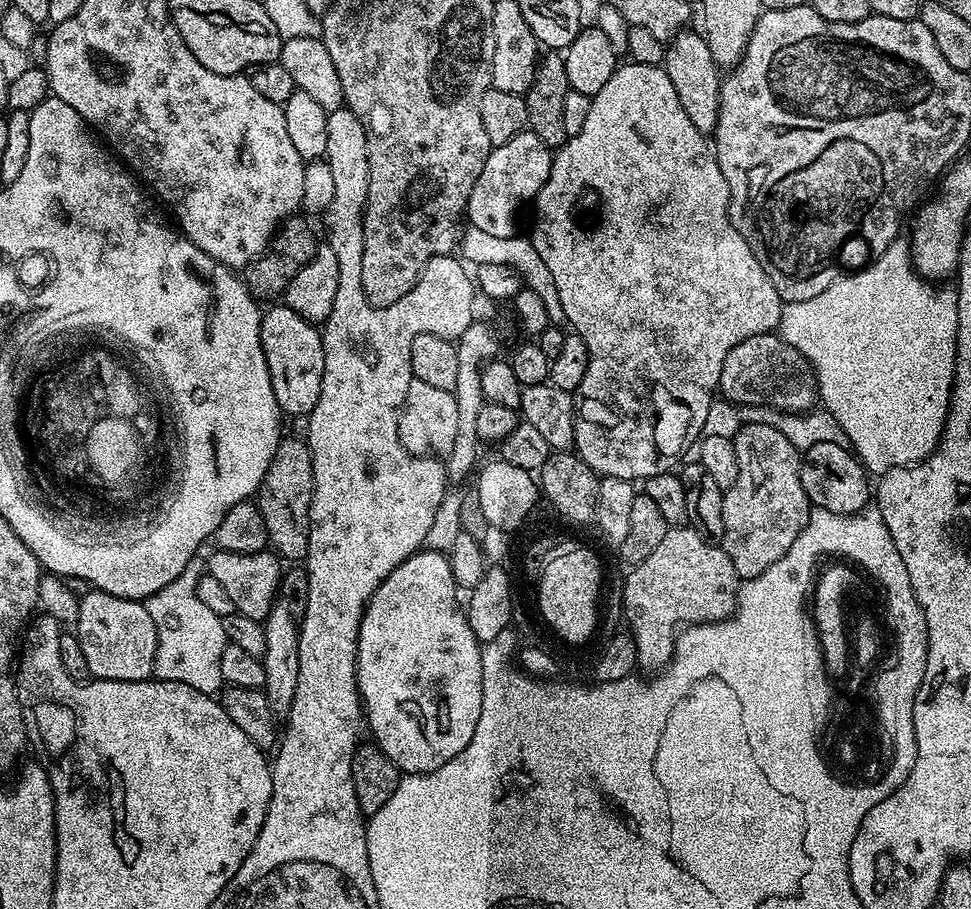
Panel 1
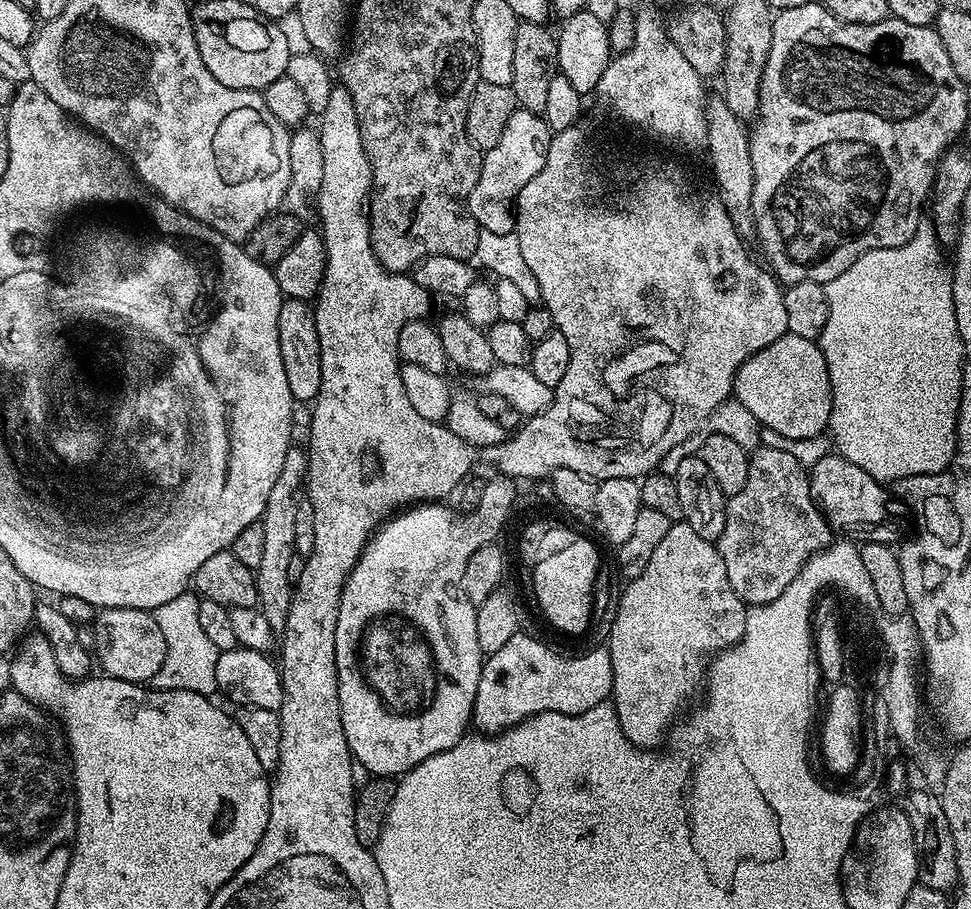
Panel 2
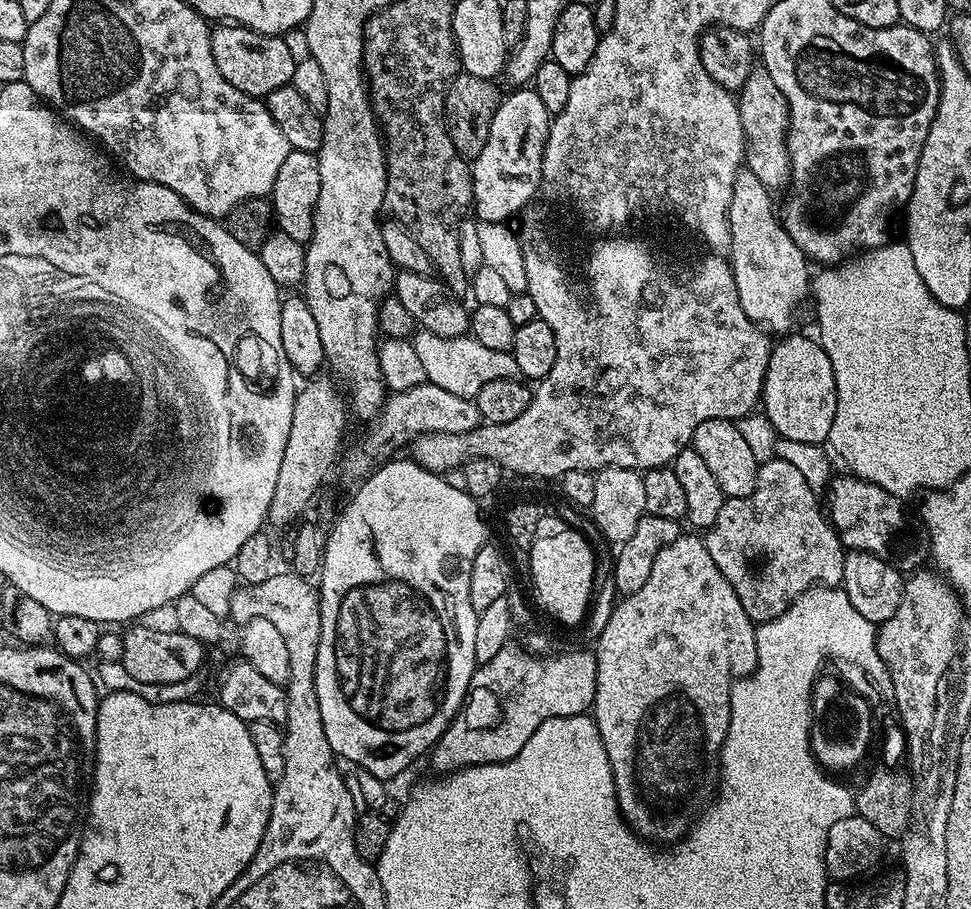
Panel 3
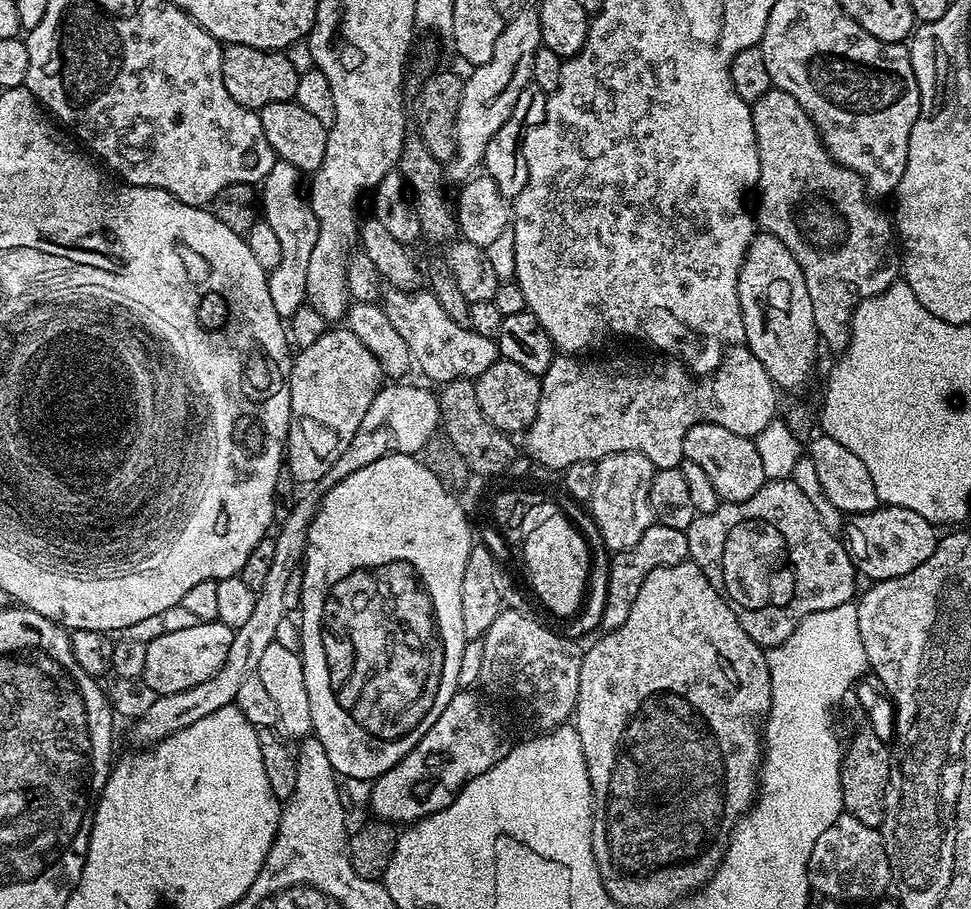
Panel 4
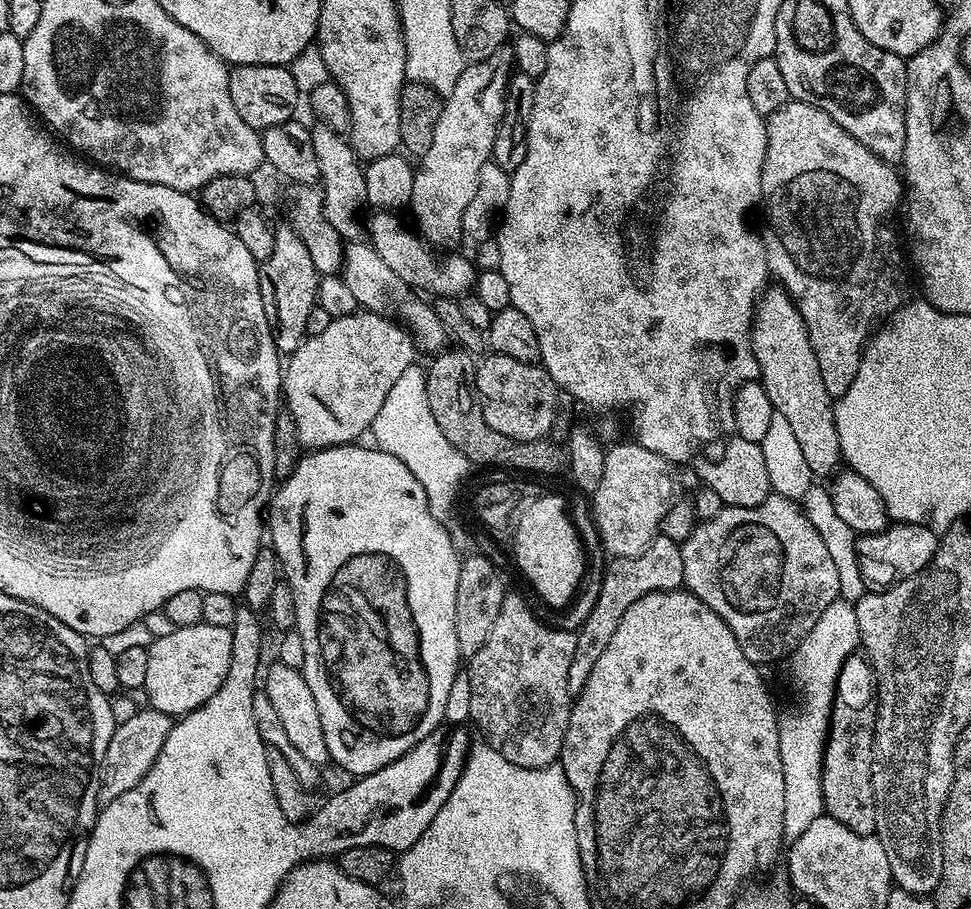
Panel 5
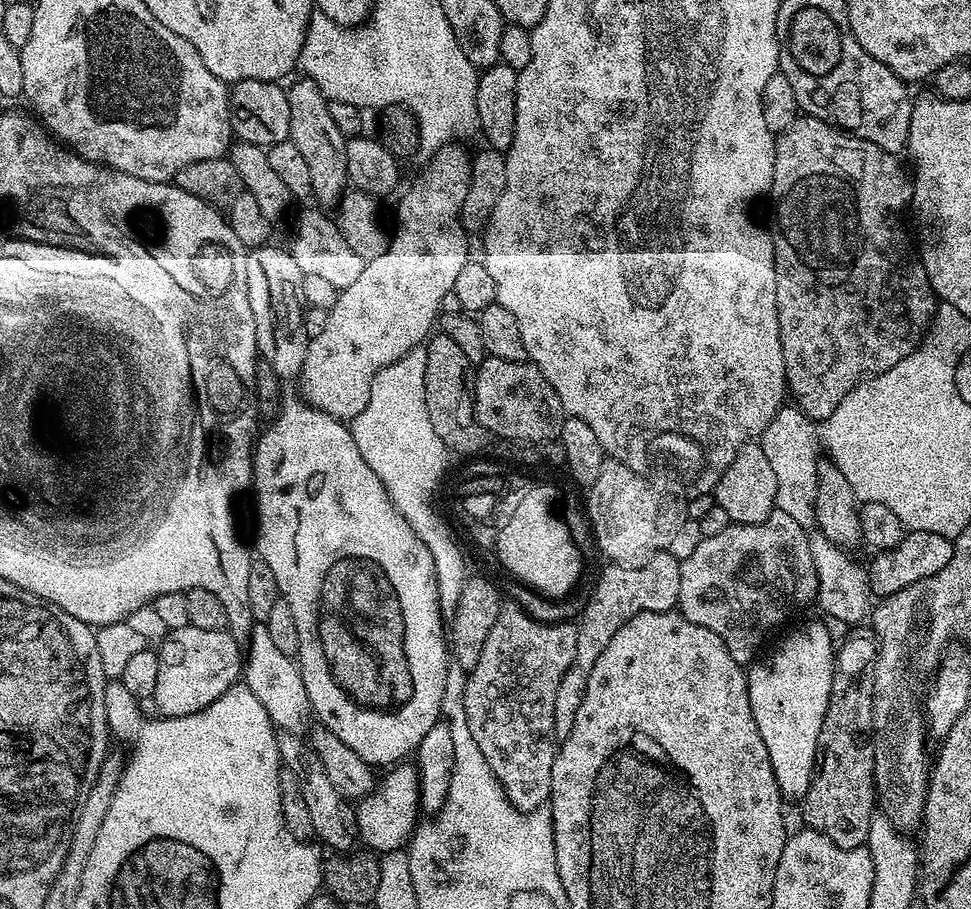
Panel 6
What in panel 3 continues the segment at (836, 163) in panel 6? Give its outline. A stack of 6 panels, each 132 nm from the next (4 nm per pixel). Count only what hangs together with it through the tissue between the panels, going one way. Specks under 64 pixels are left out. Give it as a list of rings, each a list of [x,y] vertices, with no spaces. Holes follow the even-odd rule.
[[[753,66],[750,76],[741,86],[736,96],[738,114],[742,118],[744,135],[744,154],[747,171],[762,182],[769,190],[783,189],[787,185],[792,171],[788,157],[788,103],[774,83],[774,78],[762,66]]]

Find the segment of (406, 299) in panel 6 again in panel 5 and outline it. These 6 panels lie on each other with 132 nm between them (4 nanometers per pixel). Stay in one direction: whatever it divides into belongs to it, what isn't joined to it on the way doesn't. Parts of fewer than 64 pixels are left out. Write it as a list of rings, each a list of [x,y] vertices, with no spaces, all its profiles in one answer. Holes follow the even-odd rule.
[[[505,46],[490,54],[490,58],[465,63],[458,82],[454,82],[454,86],[443,97],[438,122],[434,126],[434,139],[430,141],[430,150],[426,150],[415,165],[414,190],[410,205],[410,213],[412,212],[413,218],[420,223],[418,231],[429,245],[441,244],[442,247],[448,248],[462,240],[462,214],[474,199],[474,193],[478,191],[478,174],[482,174],[482,166],[492,160],[494,138],[504,121],[504,103],[513,60],[511,47]],[[369,310],[335,317],[322,334],[305,338],[298,350],[290,353],[282,368],[282,400],[286,411],[293,416],[300,444],[305,449],[315,450],[359,441],[359,436],[363,432],[365,435],[371,429],[374,418],[378,418],[378,410],[382,410],[382,402],[386,402],[390,386],[398,382],[407,368],[417,363],[416,355],[416,341],[403,323],[397,322],[391,315]]]

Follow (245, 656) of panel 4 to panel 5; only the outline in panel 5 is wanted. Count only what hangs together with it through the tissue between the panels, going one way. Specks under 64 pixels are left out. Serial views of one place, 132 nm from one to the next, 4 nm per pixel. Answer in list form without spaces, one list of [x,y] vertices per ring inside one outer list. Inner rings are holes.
[[[146,706],[140,708],[129,721],[116,726],[106,753],[103,754],[102,766],[99,767],[99,805],[106,805],[114,798],[121,797],[142,780],[161,753],[162,745],[169,737],[173,723],[173,717]]]

